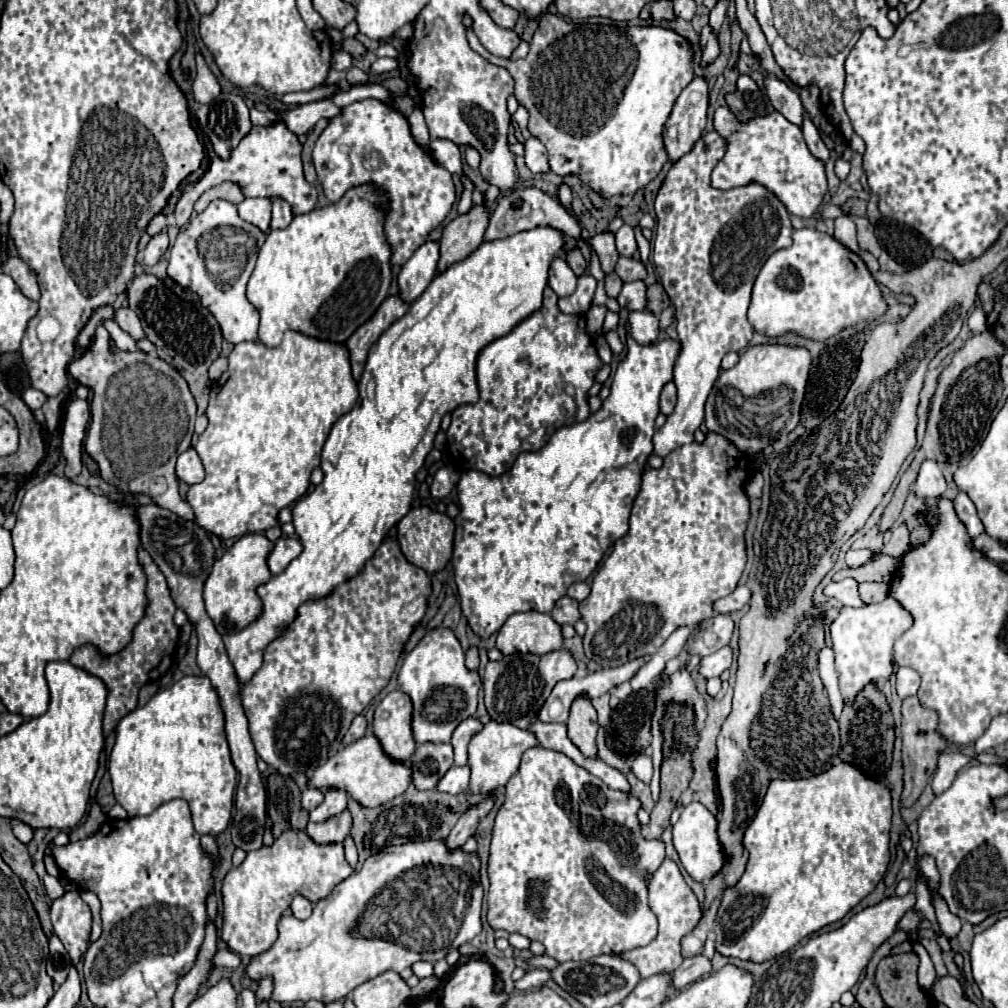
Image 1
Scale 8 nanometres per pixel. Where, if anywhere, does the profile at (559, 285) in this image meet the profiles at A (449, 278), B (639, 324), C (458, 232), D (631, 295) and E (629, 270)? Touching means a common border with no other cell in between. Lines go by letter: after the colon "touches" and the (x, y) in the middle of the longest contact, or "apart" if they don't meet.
A: touches (549, 267)
B: apart
C: apart
D: apart
E: apart

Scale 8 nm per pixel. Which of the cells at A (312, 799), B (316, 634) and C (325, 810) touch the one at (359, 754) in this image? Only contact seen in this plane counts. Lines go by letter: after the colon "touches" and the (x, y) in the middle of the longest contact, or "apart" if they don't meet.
A: touches (316, 786)
B: touches (326, 760)
C: touches (339, 788)

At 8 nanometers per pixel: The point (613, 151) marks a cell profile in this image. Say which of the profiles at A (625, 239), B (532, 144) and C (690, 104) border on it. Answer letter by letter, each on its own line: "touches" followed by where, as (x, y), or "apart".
A: apart
B: touches (545, 148)
C: touches (668, 119)

